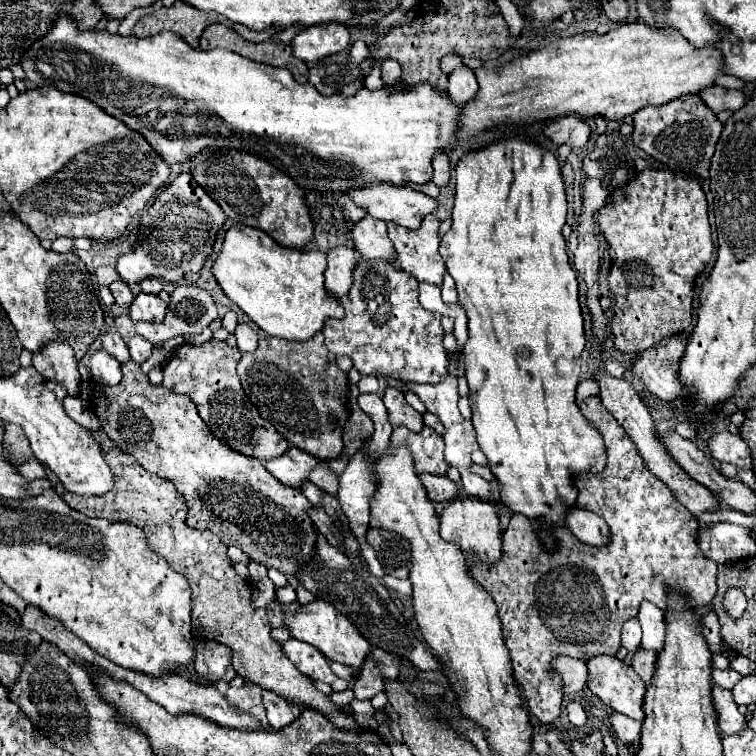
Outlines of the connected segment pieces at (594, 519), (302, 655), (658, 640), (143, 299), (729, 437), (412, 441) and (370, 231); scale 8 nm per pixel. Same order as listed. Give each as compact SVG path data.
M571 508L569 516L567 516L567 528L585 544L591 544L591 546L607 546L609 544L607 522L595 512Z
M289 638L283 644L283 652L297 666L297 670L301 674L329 684L333 688L333 692L339 692L339 690L345 690L347 688L347 682L341 680L341 678L337 678L331 672L329 660L323 654L319 654L319 650L313 648L311 644L305 644L305 642L299 642L299 640Z
M643 602L639 608L639 622L643 628L641 646L653 652L661 652L665 644L665 614L651 602Z
M139 294L135 296L131 304L131 318L133 322L145 320L145 322L159 322L167 314L167 304L159 300L155 294Z
M719 432L709 438L709 452L719 462L729 462L741 468L751 468L751 454L747 444L729 432Z
M405 426L393 428L391 434L393 446L407 446L415 456L415 470L417 474L429 472L433 476L443 476L449 468L445 456L443 456L443 438L433 428L423 428L419 434L409 432Z
M365 216L353 228L355 248L367 260L395 260L395 248L391 248L391 240L387 236L387 222L375 220L373 216Z

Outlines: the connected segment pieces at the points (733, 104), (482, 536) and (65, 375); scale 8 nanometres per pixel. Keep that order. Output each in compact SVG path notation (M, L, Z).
M719 86L703 88L703 92L699 92L699 98L715 114L723 112L723 110L733 110L735 112L735 110L745 106L745 96L739 90L727 90L727 88L719 88Z
M459 496L453 502L445 504L445 508L441 510L441 538L449 542L459 542L469 566L473 566L473 562L477 560L495 564L501 558L499 518L495 514L495 506L491 506L487 500L475 496Z
M61 340L45 344L43 350L33 354L33 366L45 380L55 380L65 386L69 396L79 394L81 376L77 372L77 360L71 346L63 344Z

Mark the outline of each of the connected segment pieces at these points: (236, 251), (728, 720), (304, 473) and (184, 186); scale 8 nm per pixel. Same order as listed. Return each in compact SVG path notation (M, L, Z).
M239 226L227 230L223 250L213 264L213 274L223 292L267 334L287 340L307 340L323 330L327 318L343 318L341 302L325 288L323 272L327 268L327 254L321 250L293 250L277 244L263 230Z
M713 682L711 698L713 698L713 706L717 710L717 724L723 734L737 734L743 728L747 728L747 720L739 712L739 706L733 702L731 690L725 690Z
M289 446L285 456L279 456L275 460L265 462L267 470L285 486L291 488L301 488L303 480L307 480L309 472L313 470L313 466L319 460L315 456L311 456L309 452L303 452L301 448Z
M181 172L173 182L169 182L153 204L139 212L139 240L117 260L121 280L135 284L153 276L177 282L187 272L199 272L213 252L213 244L225 222L227 218L221 206L207 196L207 192L191 178L189 172Z

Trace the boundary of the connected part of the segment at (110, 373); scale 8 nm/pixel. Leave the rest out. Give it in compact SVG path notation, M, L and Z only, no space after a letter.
M99 348L91 354L89 368L91 368L95 382L113 386L113 384L119 384L119 380L121 380L121 364L103 348Z

